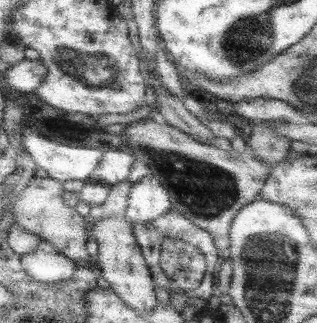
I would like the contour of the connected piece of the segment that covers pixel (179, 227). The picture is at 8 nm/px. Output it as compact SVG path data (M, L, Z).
M175 210L166 211L164 214L161 214L155 220L149 223L131 223L133 235L137 245L139 246L140 252L143 257L144 264L147 266L147 269L150 271L150 276L152 282L155 283L159 288L165 289L167 292L173 290L170 285L168 275L164 275L161 272L158 266L159 253L161 244L165 240L181 240L185 242L188 246L192 247L194 252L199 252L205 258L206 268L205 274L203 274L203 279L197 288L189 290L189 292L184 292L185 296L189 298L202 298L203 300L208 300L209 297L216 293L216 280L217 274L215 274L215 264L217 264L217 257L219 252L214 246L212 237L205 232L205 230L200 230L196 228L187 218L184 218L180 213L175 214Z

